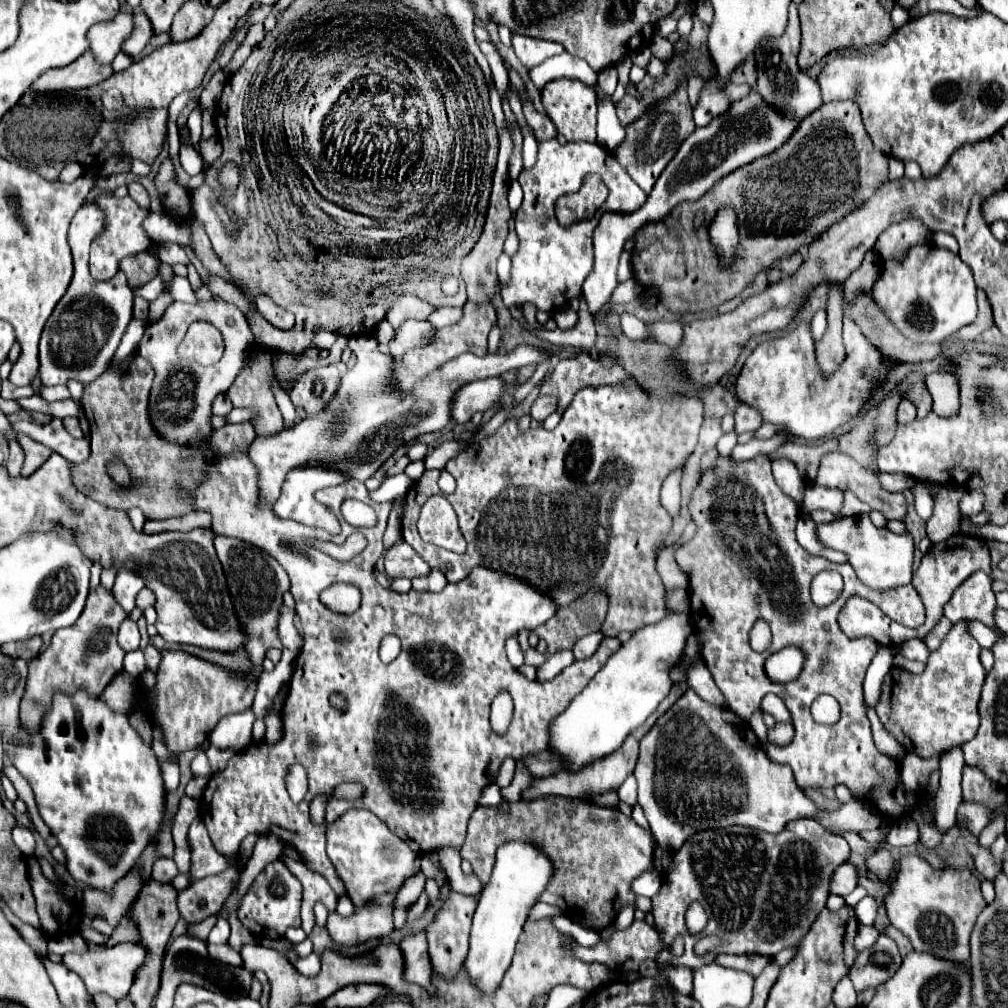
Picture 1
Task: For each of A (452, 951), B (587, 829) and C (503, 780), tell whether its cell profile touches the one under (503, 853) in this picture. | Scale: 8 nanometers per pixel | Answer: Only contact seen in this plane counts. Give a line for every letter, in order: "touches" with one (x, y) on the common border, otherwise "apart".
A: touches (470, 931)
B: touches (530, 843)
C: apart

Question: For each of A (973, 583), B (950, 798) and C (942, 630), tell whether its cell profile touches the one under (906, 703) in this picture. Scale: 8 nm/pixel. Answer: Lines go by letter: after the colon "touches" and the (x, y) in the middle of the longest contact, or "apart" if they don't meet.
A: touches (961, 619)
B: touches (950, 748)
C: touches (943, 639)

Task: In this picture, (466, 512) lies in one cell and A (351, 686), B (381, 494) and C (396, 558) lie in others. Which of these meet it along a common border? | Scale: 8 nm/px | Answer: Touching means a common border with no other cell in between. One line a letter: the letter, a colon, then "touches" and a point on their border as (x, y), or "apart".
A: touches (513, 574)
B: touches (409, 488)
C: touches (417, 552)

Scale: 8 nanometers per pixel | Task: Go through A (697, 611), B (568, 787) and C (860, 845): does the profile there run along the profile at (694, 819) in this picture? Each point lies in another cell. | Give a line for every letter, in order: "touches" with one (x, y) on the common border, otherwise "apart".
A: touches (783, 764)
B: touches (637, 758)
C: touches (848, 831)

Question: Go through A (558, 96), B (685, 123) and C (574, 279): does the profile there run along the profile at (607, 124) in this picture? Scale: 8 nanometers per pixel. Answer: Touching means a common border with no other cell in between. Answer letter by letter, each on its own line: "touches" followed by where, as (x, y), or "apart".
A: touches (596, 119)
B: touches (621, 141)
C: touches (603, 147)

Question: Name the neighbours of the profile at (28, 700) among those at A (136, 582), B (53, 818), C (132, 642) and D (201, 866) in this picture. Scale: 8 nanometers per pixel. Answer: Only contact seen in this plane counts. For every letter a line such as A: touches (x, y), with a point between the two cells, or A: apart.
A: touches (118, 602)
B: touches (50, 704)
C: touches (117, 635)
D: apart

